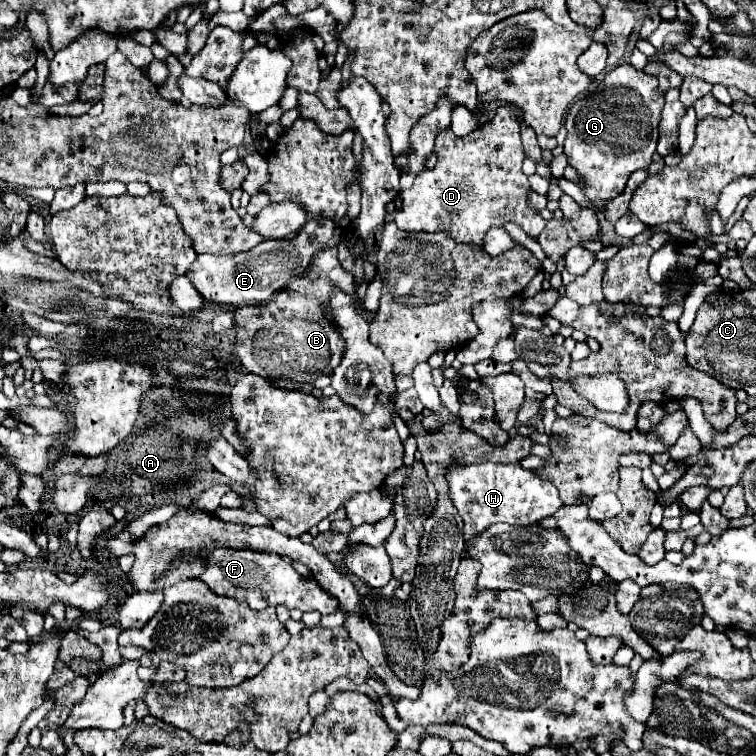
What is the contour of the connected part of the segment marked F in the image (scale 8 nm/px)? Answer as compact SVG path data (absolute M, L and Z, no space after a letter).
M213 549L207 553L205 571L197 579L205 581L217 595L245 601L255 611L261 611L267 605L277 607L277 603L283 603L289 609L319 611L321 615L329 615L337 611L335 597L325 593L313 579L305 581L277 553L253 551L253 549Z

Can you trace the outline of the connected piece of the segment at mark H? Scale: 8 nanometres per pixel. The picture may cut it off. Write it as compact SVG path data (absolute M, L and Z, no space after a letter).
M479 463L479 465L455 465L447 471L451 499L465 523L465 541L485 531L493 523L509 523L527 527L537 523L541 517L553 515L561 507L559 493L553 483L539 479L533 471L523 469L519 463Z

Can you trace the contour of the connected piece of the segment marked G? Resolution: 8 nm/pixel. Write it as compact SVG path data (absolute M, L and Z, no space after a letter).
M623 63L611 69L597 89L579 97L565 115L567 139L563 145L563 153L567 155L567 163L577 171L579 183L585 185L583 193L601 203L609 203L619 193L623 193L627 179L637 169L647 169L651 165L651 157L657 147L657 125L661 119L661 105L665 103L665 95L657 89L657 77L649 77L643 71L637 71L633 65Z

